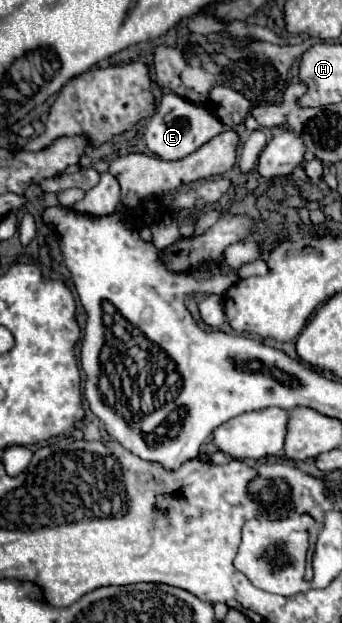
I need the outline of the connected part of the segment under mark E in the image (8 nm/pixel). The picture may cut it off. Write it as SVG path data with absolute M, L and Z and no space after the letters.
M170 92L170 94L164 94L156 114L146 124L144 140L146 140L146 146L162 160L180 160L196 152L200 146L204 146L208 140L212 140L220 132L224 132L224 124L220 124L220 120L216 120L212 112L208 112L200 104L192 104L190 100Z

